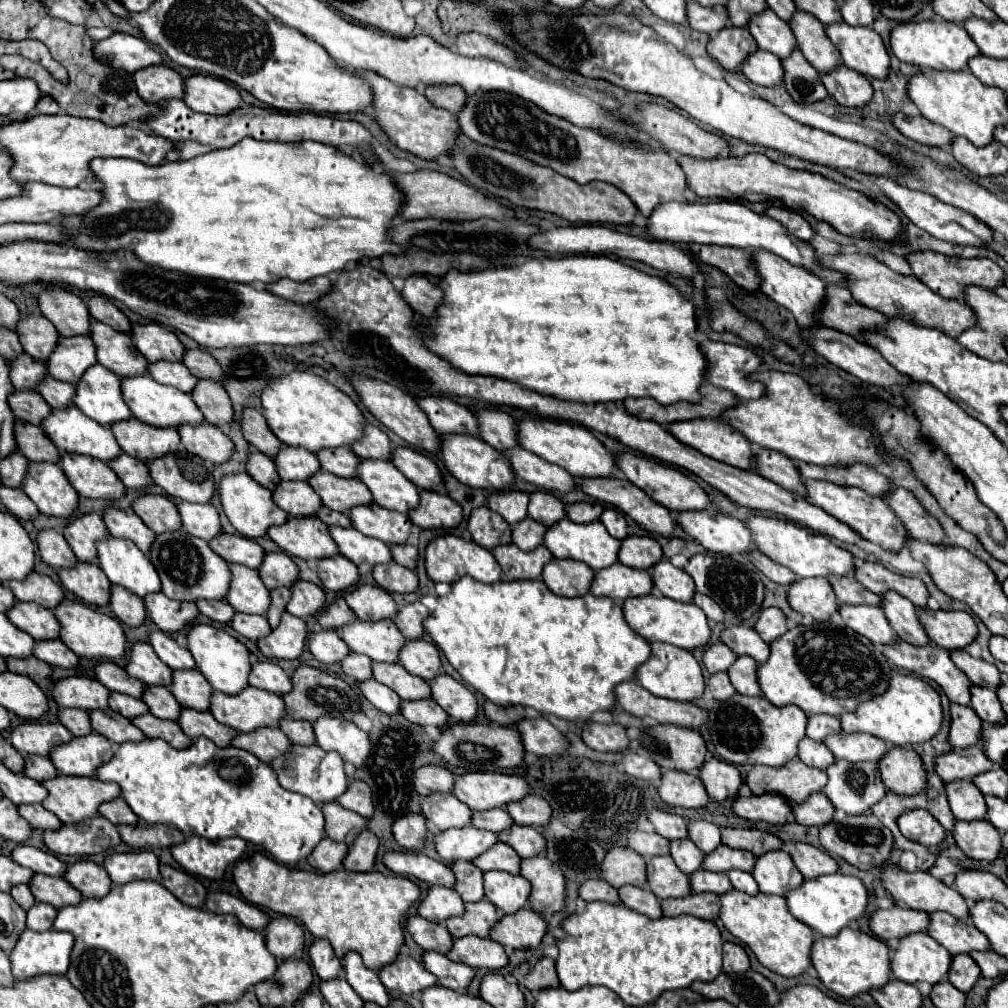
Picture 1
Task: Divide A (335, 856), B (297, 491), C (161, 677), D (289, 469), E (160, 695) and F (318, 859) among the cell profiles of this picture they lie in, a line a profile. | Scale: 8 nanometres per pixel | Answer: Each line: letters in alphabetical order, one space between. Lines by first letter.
A F
B
C
D
E

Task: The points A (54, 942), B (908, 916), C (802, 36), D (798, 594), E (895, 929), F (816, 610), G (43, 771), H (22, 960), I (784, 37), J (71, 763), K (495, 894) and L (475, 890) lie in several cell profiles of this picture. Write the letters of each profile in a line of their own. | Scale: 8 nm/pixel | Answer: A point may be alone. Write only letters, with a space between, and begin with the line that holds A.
A H
B E
C
D F
G
I
J
K
L

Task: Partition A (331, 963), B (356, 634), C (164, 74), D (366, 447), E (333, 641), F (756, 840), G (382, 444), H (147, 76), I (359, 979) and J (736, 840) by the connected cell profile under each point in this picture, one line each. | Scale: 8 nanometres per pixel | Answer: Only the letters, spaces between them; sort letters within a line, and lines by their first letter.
A
B
C H
D G
E
F J
I

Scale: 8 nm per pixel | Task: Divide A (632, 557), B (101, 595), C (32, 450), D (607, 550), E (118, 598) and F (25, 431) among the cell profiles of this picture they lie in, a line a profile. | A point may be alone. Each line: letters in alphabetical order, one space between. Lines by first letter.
A
B
C F
D
E

